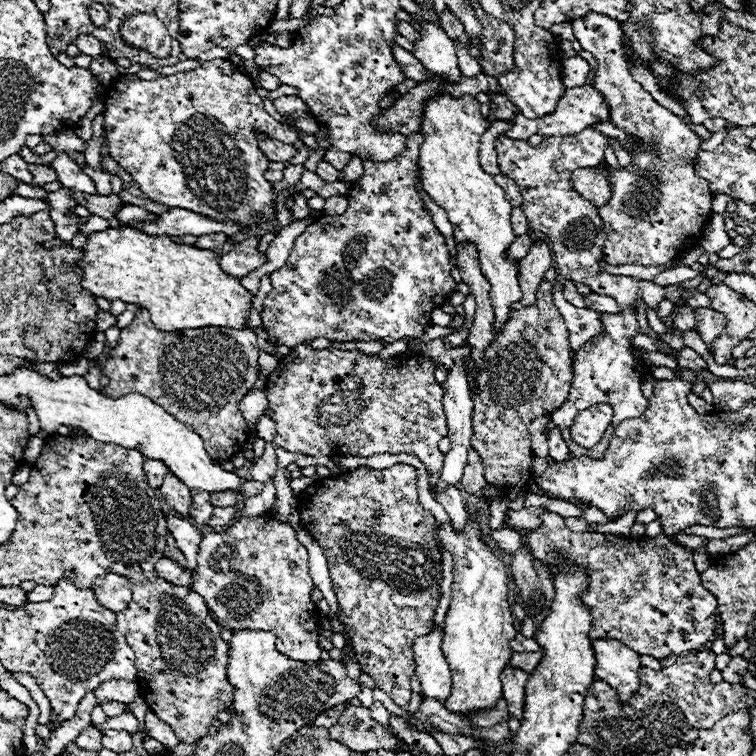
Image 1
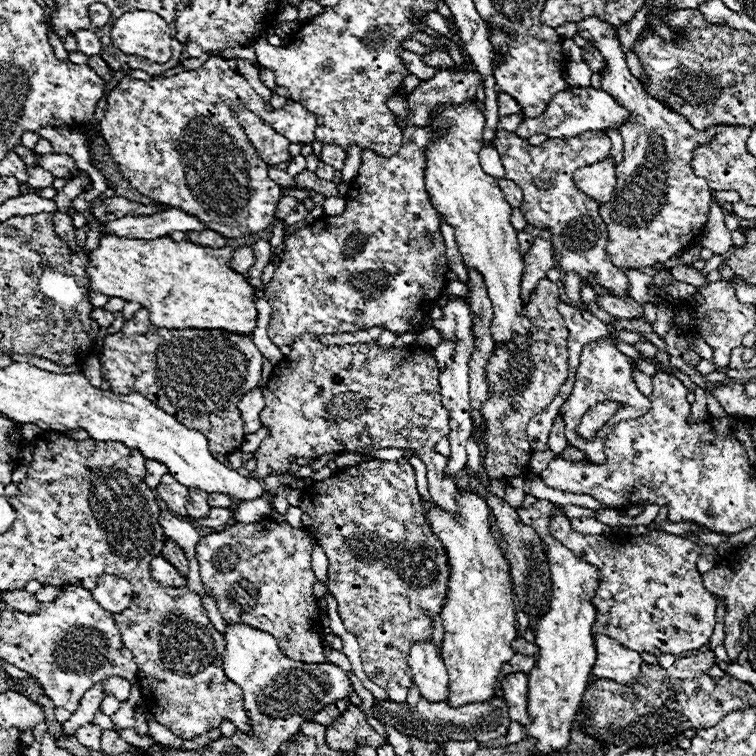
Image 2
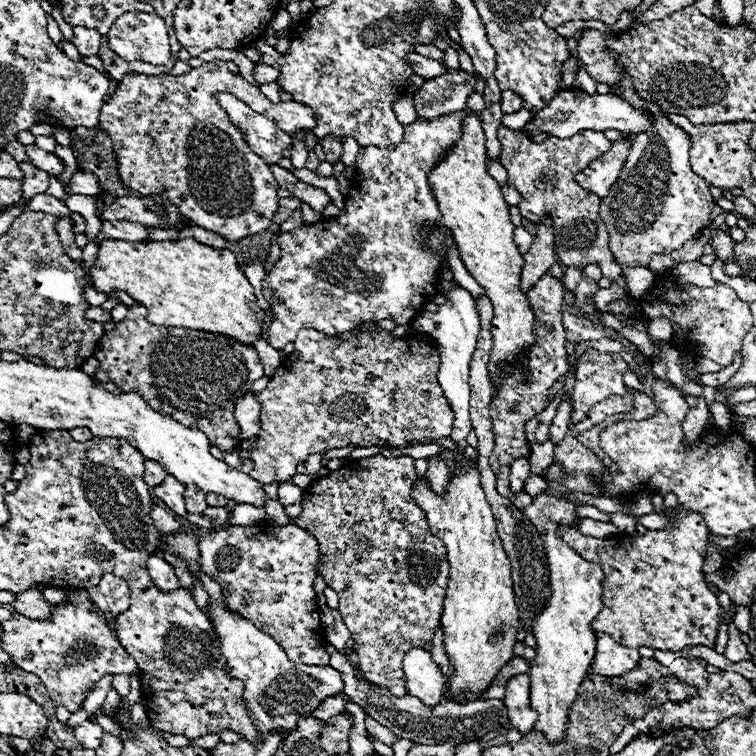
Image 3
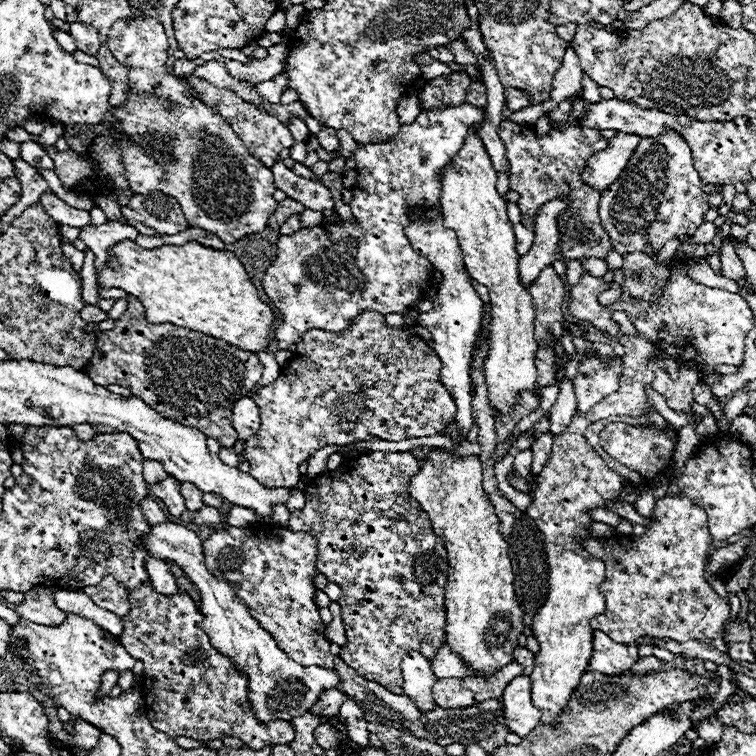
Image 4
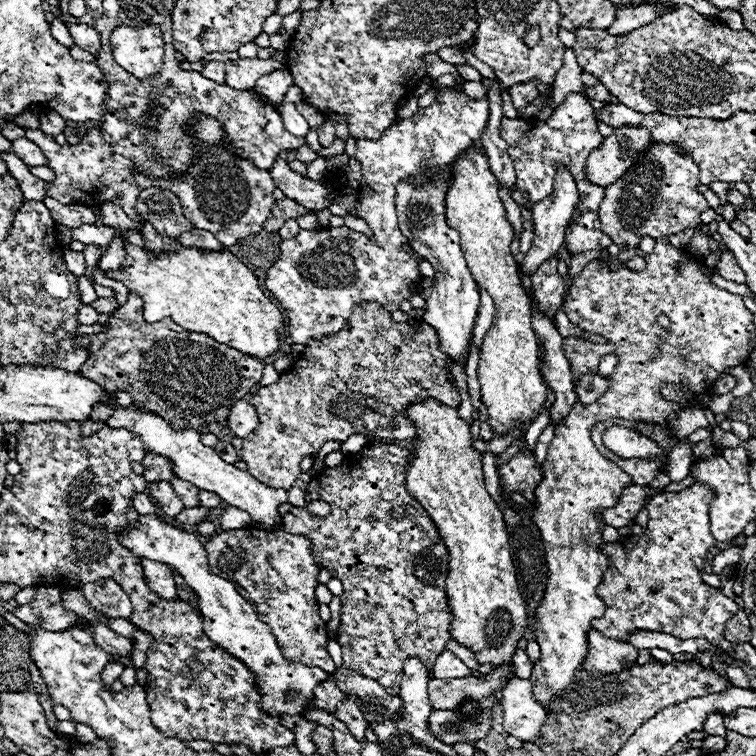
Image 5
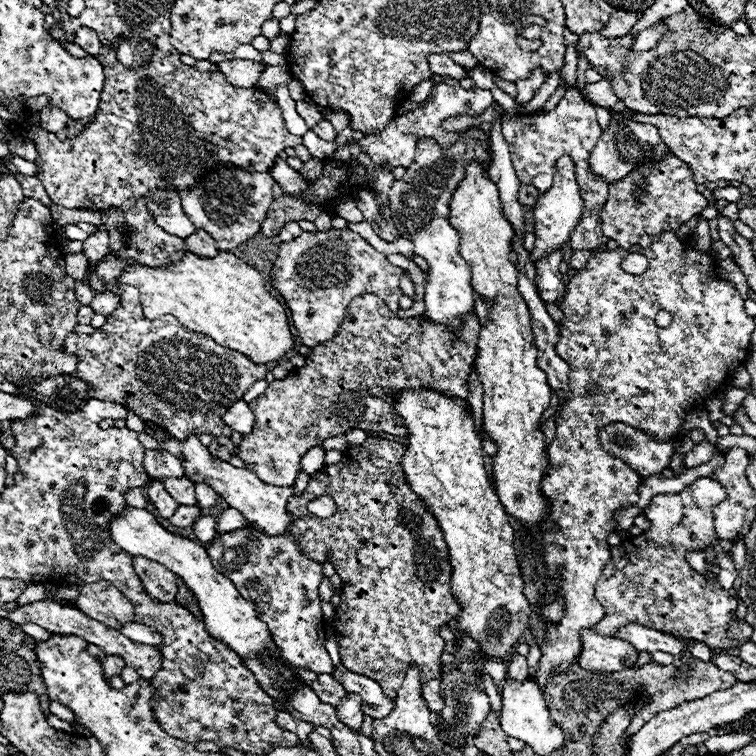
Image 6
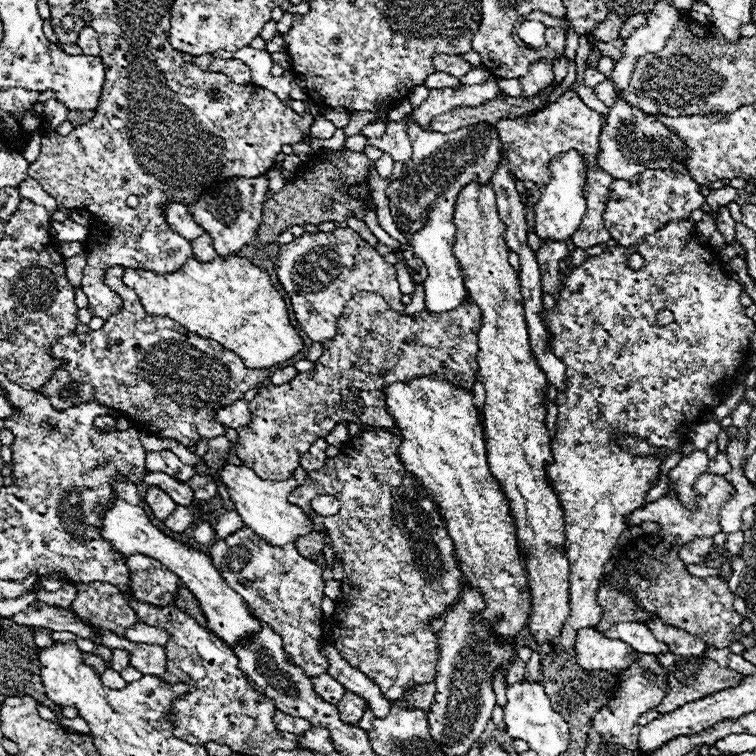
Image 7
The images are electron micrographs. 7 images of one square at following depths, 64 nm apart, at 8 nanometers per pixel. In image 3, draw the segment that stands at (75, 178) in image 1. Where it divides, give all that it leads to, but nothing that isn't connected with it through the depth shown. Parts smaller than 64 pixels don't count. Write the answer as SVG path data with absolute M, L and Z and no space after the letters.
M28 144L26 146L26 154L28 154L32 166L36 166L36 168L48 172L48 174L58 176L64 170L64 166L62 166L62 162L60 162L60 158L56 154L40 150L36 144Z

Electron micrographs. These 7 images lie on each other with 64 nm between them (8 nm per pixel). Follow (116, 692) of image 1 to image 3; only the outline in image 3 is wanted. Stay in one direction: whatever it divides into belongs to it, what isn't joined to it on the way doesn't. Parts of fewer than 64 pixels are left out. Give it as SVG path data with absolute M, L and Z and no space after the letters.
M116 674L114 682L112 682L112 688L116 688L122 698L128 696L128 692L130 692L130 674Z

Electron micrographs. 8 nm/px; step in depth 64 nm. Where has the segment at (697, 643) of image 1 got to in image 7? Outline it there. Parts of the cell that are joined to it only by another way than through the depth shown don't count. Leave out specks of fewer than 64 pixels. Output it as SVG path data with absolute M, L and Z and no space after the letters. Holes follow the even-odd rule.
M702 474L696 480L696 492L700 502L700 512L688 512L684 510L676 498L664 496L658 498L652 504L644 504L644 508L630 514L630 524L642 524L644 520L652 520L660 524L660 534L642 536L640 540L632 540L626 548L618 552L618 562L626 566L626 588L624 594L618 594L610 588L608 580L604 580L598 588L598 602L604 610L602 620L598 622L596 630L604 632L608 624L616 622L644 622L650 612L660 614L660 618L666 624L672 624L680 630L686 630L690 634L696 634L700 640L714 648L728 648L730 642L738 640L738 634L734 628L742 624L742 616L734 610L734 594L728 590L728 582L720 576L710 578L696 578L690 576L684 570L684 562L678 560L676 552L682 544L698 538L698 536L714 536L720 532L720 508L736 494L736 488L724 480L718 474ZM628 592L634 592L634 596L640 600L640 604L646 608L646 612L640 612L634 604L634 600L628 596Z

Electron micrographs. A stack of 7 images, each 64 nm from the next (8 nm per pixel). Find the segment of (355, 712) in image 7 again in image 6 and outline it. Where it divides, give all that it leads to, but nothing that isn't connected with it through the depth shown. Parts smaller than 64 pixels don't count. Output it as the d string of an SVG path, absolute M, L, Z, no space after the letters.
M356 694L344 696L344 700L340 700L340 704L336 706L336 712L338 712L338 720L342 720L344 724L348 724L348 728L360 730L362 718L364 718L362 698L360 696L356 696Z

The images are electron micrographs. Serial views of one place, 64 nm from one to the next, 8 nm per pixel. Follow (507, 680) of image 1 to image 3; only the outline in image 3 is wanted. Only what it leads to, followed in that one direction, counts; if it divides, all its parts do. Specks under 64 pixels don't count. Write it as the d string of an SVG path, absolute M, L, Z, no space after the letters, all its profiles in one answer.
M518 674L512 680L508 680L504 704L508 710L510 726L522 734L528 734L538 720L536 710L530 706L530 676L528 674Z

